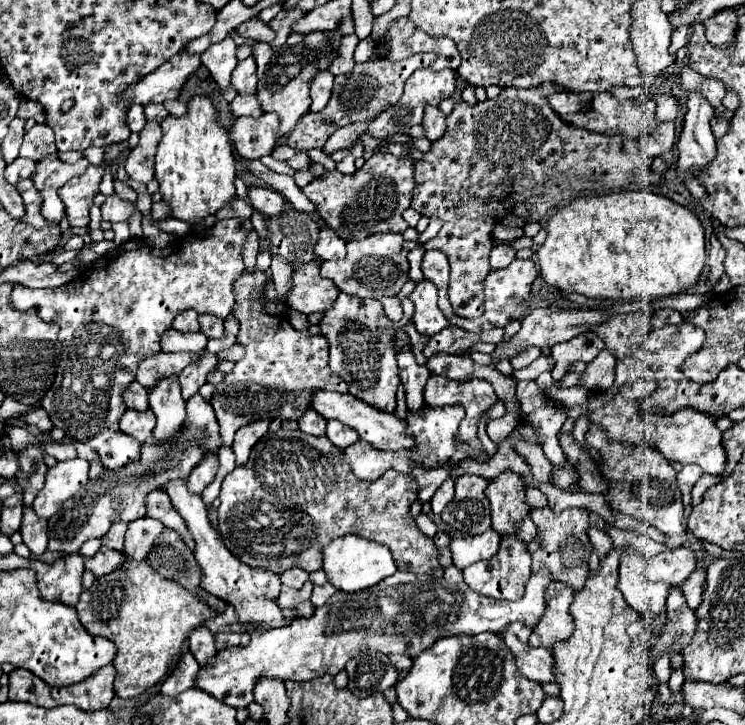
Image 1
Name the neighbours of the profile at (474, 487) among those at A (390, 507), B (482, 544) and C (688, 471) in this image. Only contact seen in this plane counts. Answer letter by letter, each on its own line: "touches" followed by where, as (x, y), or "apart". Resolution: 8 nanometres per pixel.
A: apart
B: touches (477, 534)
C: apart

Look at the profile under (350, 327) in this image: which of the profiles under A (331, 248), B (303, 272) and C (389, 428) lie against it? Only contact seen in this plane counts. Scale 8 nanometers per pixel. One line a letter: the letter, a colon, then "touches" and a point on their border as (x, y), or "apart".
A: apart
B: touches (332, 303)
C: touches (368, 403)

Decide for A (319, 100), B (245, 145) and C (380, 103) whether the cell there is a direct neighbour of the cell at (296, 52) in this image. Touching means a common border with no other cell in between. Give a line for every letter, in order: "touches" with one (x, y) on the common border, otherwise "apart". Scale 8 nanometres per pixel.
A: touches (310, 87)
B: touches (279, 120)
C: touches (296, 124)

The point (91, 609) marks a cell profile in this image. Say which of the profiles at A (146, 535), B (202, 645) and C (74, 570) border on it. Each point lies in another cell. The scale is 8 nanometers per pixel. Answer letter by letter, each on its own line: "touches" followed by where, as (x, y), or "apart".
A: touches (134, 559)
B: touches (193, 630)
C: touches (79, 598)

